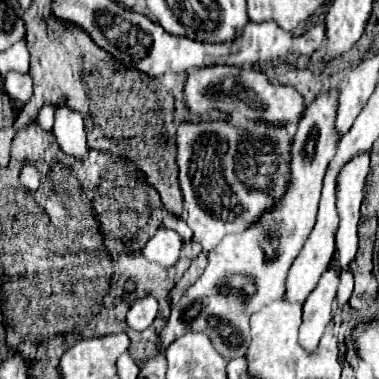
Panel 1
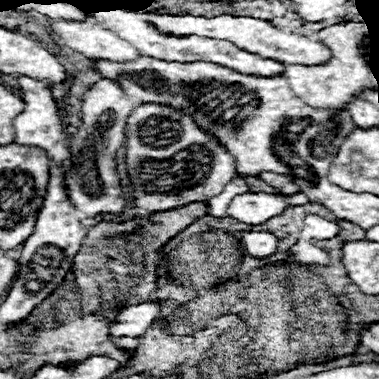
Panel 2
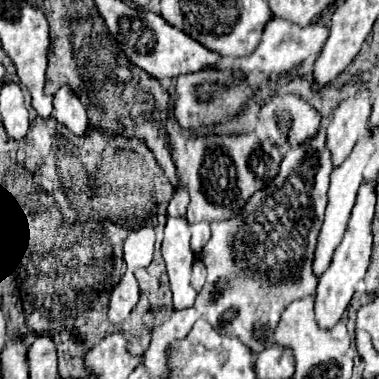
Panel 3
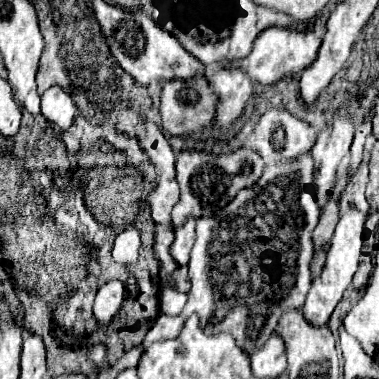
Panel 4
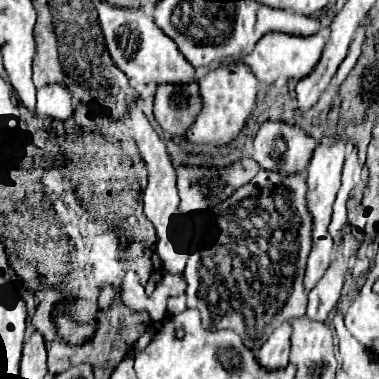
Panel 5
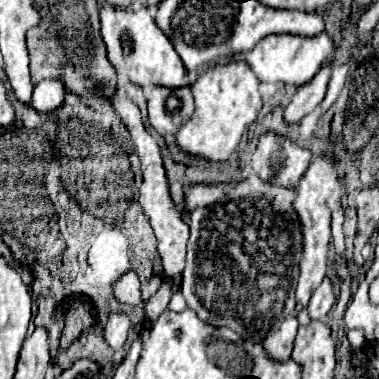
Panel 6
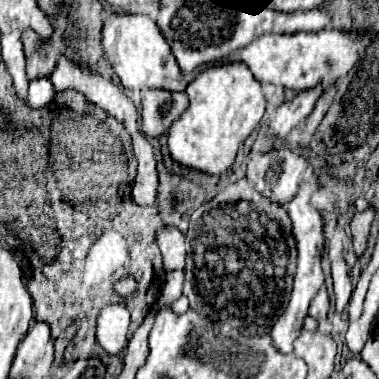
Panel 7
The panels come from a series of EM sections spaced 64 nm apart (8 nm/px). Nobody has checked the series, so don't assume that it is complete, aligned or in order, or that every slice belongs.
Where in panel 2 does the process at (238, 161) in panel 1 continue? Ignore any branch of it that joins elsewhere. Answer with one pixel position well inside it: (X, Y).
(180, 164)

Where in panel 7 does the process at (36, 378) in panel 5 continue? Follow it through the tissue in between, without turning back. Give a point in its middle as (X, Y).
(36, 351)

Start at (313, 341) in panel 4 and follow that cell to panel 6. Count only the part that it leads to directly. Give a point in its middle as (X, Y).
(314, 349)

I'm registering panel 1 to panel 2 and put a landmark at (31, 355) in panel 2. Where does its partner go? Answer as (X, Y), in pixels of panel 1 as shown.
(41, 15)

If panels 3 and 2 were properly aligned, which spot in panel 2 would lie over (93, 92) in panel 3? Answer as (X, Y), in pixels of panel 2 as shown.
(105, 304)

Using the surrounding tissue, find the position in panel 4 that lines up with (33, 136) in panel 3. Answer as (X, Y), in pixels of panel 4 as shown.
(23, 138)

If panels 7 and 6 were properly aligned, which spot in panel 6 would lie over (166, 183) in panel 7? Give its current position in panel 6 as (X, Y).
(166, 183)

